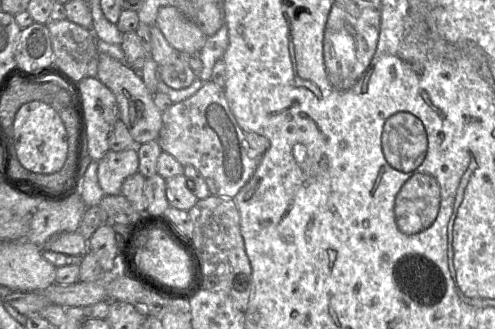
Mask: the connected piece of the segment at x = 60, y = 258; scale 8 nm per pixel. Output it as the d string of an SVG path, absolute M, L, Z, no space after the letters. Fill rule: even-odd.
M78 231L53 235L41 247L42 256L55 267L80 264L88 250L88 240Z

